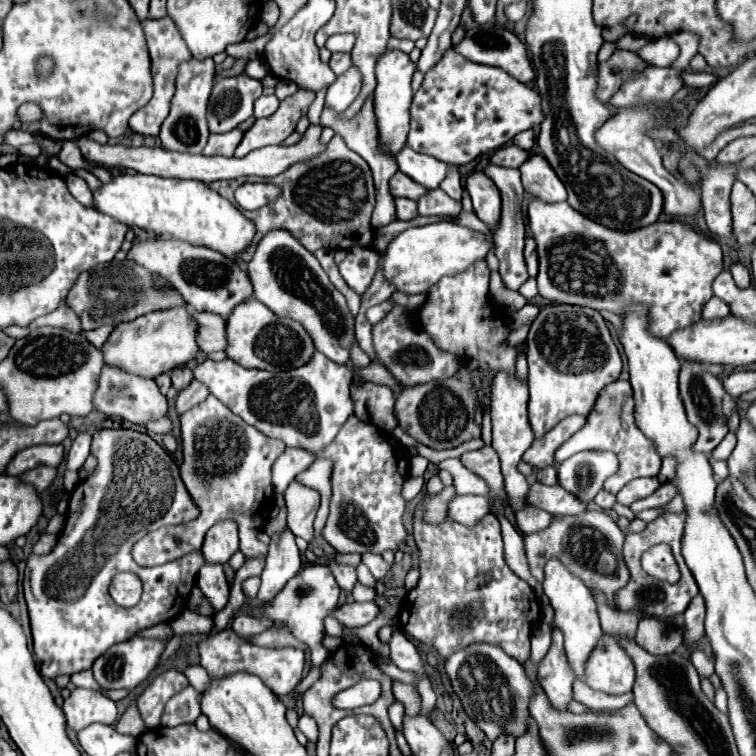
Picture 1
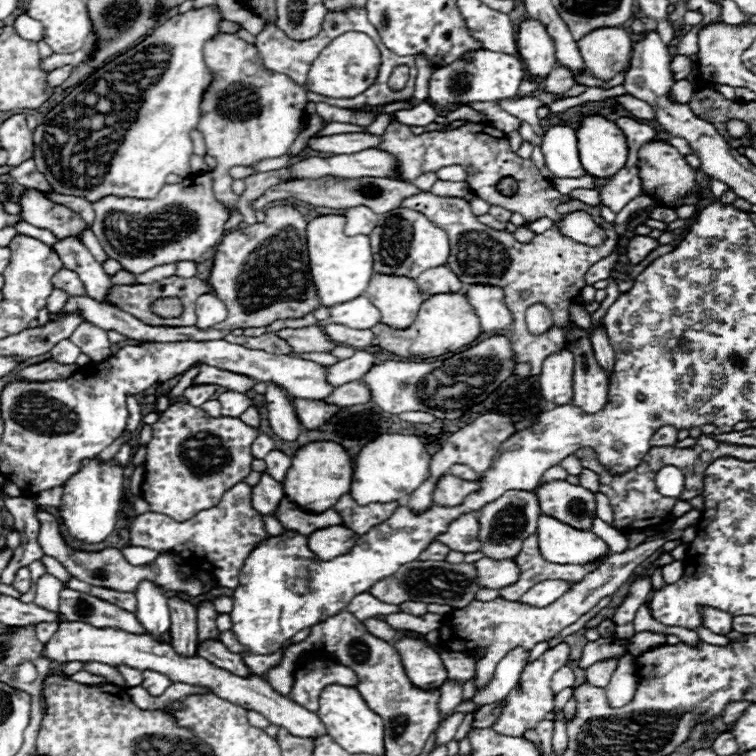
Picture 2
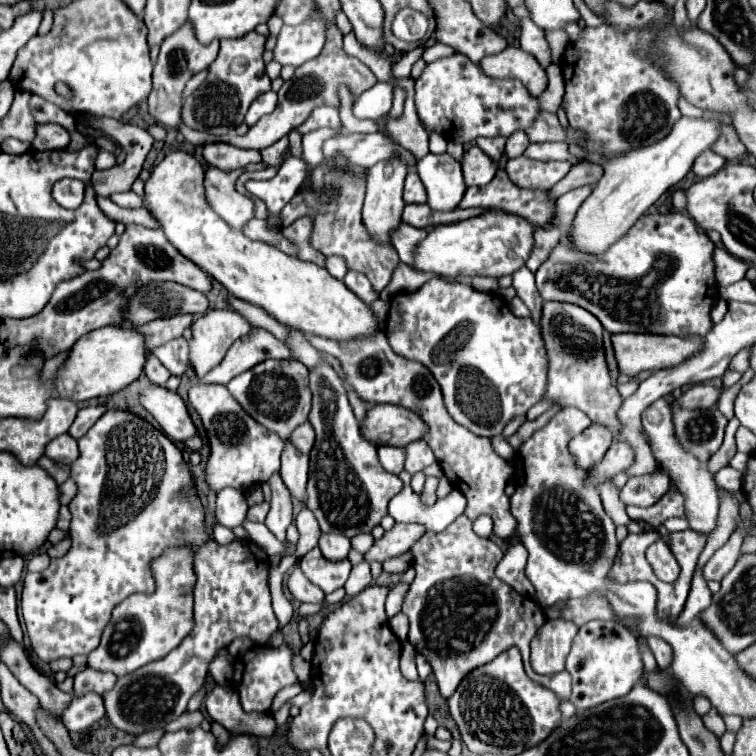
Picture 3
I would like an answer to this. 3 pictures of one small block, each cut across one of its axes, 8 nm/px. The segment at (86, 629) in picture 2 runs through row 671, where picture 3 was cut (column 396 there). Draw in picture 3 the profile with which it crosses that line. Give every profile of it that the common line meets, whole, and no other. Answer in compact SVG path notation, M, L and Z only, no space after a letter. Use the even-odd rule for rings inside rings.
M402 156L382 160L368 170L364 224L372 232L372 236L378 236L378 240L388 240L388 228L392 228L392 224L400 224L400 220L402 220L402 210L406 204L402 198L402 188L404 188L404 178L406 178L408 170L410 170L410 166Z

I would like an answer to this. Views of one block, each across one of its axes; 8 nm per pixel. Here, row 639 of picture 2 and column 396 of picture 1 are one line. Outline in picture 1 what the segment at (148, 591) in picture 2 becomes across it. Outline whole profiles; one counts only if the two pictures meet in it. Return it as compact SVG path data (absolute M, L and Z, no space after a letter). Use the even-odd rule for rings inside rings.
M404 146L396 154L396 162L400 172L404 172L406 176L410 176L412 180L426 188L438 188L448 172L448 164L436 160L434 156L414 152L410 146Z

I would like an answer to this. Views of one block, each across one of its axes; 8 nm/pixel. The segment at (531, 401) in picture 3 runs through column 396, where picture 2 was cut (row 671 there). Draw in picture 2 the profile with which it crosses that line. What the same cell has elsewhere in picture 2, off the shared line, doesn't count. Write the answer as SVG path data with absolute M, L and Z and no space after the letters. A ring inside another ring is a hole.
M316 650L302 658L288 698L310 712L316 712L316 708L320 708L320 694L330 684L356 688L358 676L352 668L332 660L326 652Z

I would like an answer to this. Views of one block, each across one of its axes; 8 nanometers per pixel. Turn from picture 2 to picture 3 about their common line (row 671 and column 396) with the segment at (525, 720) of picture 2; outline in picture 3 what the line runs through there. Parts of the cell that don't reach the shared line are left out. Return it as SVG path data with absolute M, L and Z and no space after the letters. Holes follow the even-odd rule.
M394 524L390 532L386 532L380 540L374 542L374 548L370 548L364 556L366 562L384 562L388 558L396 558L424 534L424 528L420 524Z

